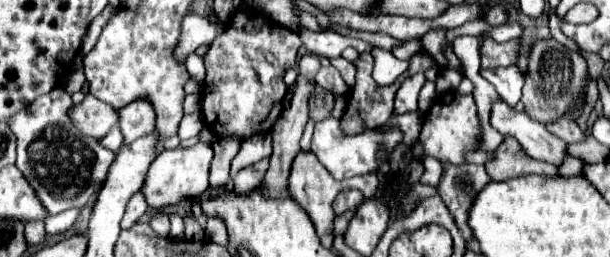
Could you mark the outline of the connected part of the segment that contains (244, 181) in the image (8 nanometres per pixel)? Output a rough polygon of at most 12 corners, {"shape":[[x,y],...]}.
{"shape":[[262,159],[234,177],[238,193],[252,193],[260,185],[268,159]]}

